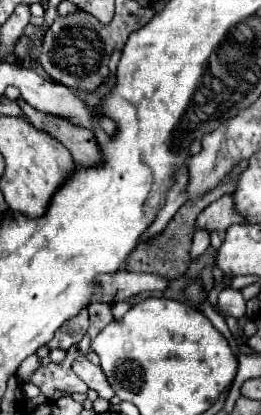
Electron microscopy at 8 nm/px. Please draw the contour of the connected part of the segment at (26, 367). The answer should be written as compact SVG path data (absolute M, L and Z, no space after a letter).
M29 355L29 357L21 363L21 367L17 369L17 373L19 373L19 377L21 377L23 381L27 381L29 375L31 375L39 365L41 365L41 359L39 359L37 355Z

